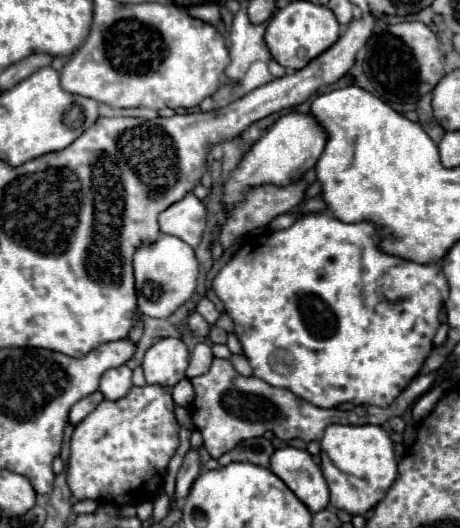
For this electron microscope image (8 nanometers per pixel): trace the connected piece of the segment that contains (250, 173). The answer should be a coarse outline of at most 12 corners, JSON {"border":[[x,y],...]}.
{"border":[[291,111],[245,153],[223,203],[291,183],[325,149],[311,113]]}

